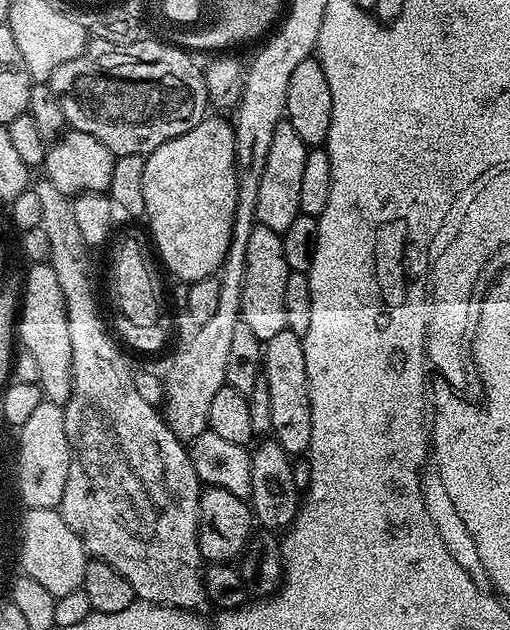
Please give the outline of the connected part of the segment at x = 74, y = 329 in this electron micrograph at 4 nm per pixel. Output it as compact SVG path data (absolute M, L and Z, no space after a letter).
M45 177L39 178L33 184L32 190L37 193L40 197L40 221L42 222L42 228L44 229L44 233L48 233L48 249L50 250L49 257L49 265L52 270L56 273L56 281L58 282L58 289L62 293L62 304L66 306L66 328L68 329L68 341L72 341L72 393L70 394L70 400L64 404L64 433L68 433L68 441L70 442L70 468L68 469L68 485L64 485L64 497L62 498L61 512L64 517L64 521L68 525L68 529L72 529L72 533L76 533L76 537L80 537L80 541L86 547L87 552L93 558L99 559L100 561L104 561L108 565L112 565L112 569L116 569L116 573L120 573L124 577L124 581L128 581L128 585L132 585L132 589L134 590L135 596L143 603L159 603L160 605L164 605L165 607L181 607L184 611L193 611L195 609L201 608L201 603L205 604L207 602L206 598L206 584L204 582L204 560L202 554L200 553L200 545L198 544L198 518L200 517L200 497L202 496L204 487L203 484L198 481L198 473L199 468L196 468L192 465L192 461L190 460L190 452L188 450L187 444L183 442L183 440L176 438L176 436L172 433L172 429L166 424L165 418L160 414L159 408L152 404L144 401L143 398L140 397L139 390L136 389L136 385L134 384L134 374L135 372L130 369L129 365L126 364L126 359L124 356L118 352L119 344L115 342L112 338L111 332L108 330L106 332L106 327L102 324L102 319L98 316L98 303L94 300L94 287L90 284L90 263L86 260L86 254L88 254L88 248L86 242L84 241L84 237L80 237L80 229L76 225L76 216L72 214L72 199L71 196L65 195L64 193L60 193L60 189L56 189L56 185L52 185L49 181L46 180Z

